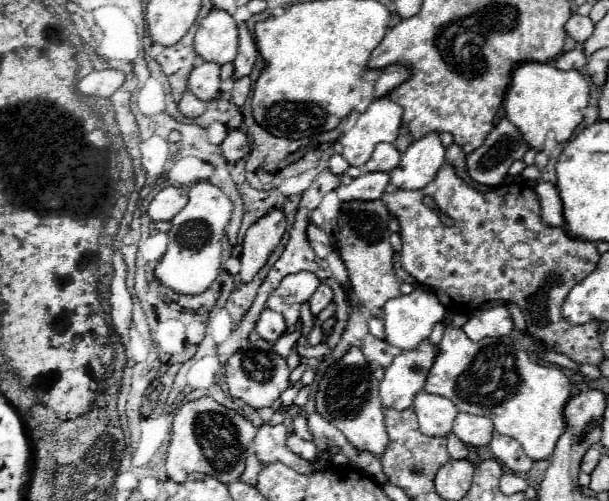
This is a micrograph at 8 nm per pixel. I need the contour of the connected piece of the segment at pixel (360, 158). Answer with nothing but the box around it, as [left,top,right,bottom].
[338,98,402,166]

